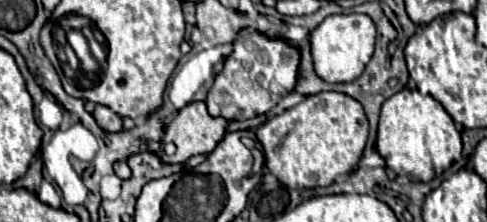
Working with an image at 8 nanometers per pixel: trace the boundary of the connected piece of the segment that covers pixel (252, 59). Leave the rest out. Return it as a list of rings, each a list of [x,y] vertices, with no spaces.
[[[242,31],[232,43],[232,53],[228,55],[222,73],[216,77],[212,89],[208,91],[208,111],[214,117],[224,117],[228,121],[248,119],[260,113],[268,113],[278,99],[286,97],[298,79],[300,53],[296,47],[282,39],[268,39],[258,31]]]

